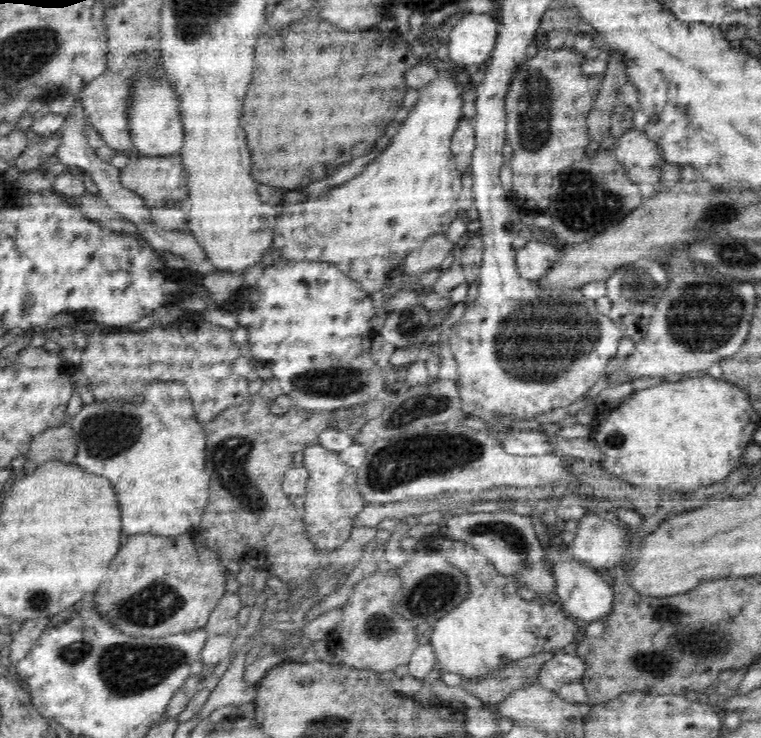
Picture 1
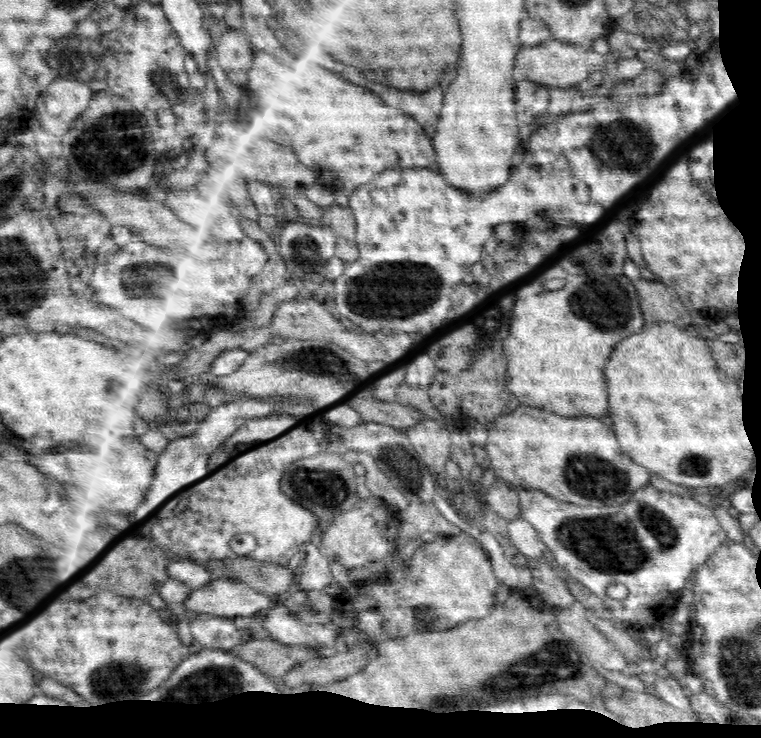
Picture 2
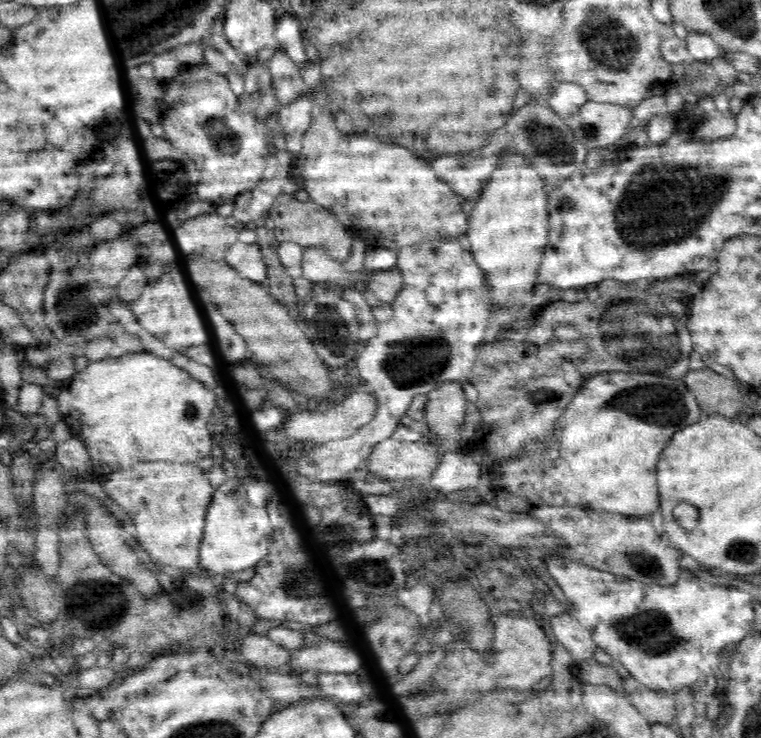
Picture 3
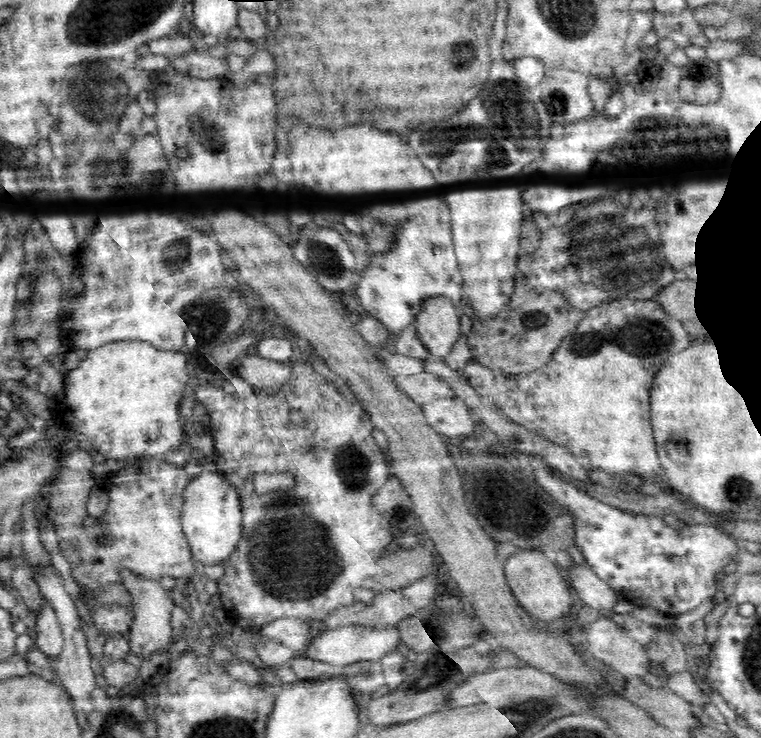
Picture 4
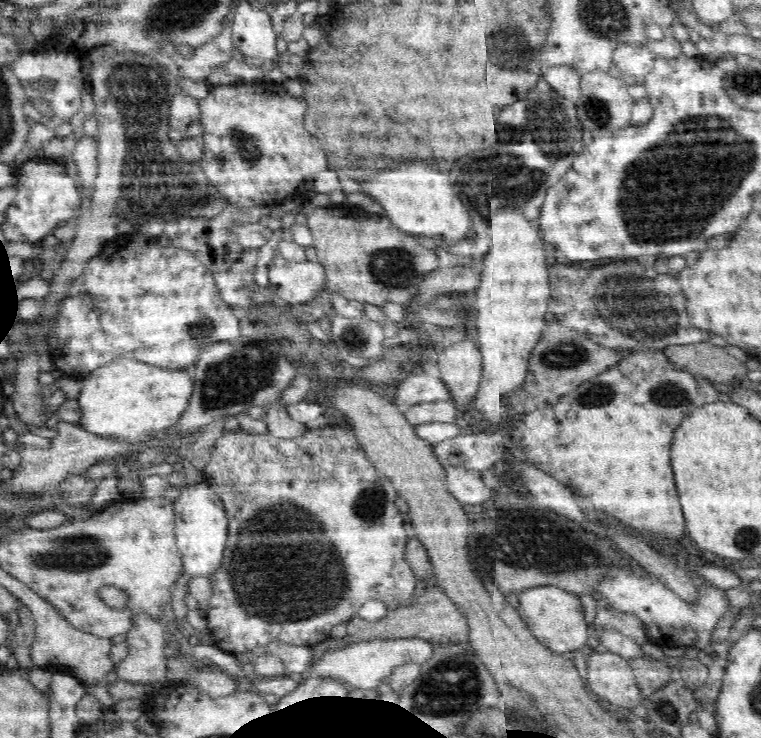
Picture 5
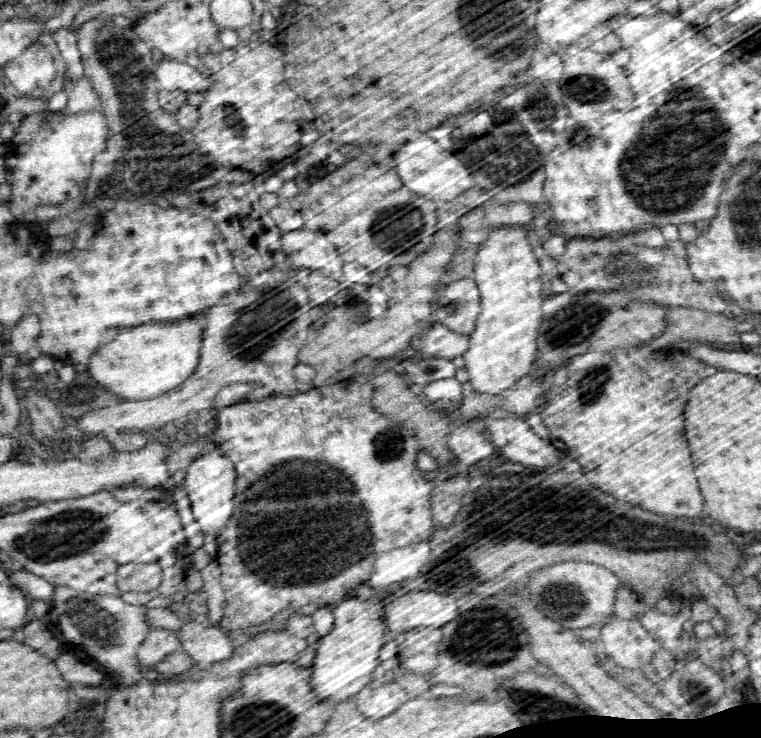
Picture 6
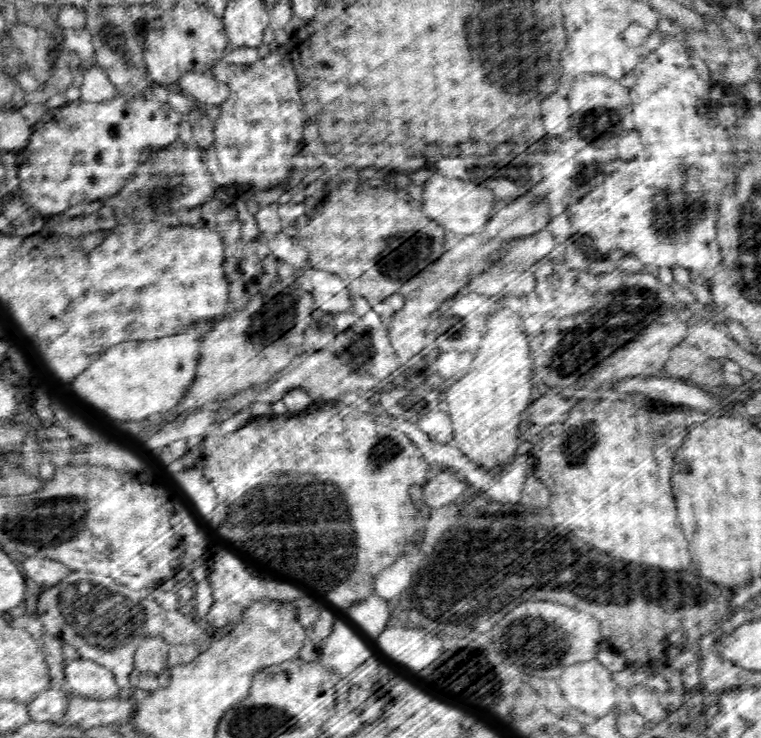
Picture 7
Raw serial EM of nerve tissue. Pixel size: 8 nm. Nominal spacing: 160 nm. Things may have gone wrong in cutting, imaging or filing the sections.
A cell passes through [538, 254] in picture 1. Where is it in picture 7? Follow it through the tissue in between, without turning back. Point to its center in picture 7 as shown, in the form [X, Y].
[330, 294]

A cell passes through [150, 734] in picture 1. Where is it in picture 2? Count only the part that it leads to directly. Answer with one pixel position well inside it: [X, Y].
[622, 642]

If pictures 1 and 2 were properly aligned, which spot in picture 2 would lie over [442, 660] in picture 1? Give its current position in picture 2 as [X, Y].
[295, 557]

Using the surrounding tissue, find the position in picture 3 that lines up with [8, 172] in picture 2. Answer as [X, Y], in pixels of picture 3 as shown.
[77, 206]

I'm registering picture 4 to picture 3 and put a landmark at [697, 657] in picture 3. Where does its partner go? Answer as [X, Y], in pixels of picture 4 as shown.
[699, 594]

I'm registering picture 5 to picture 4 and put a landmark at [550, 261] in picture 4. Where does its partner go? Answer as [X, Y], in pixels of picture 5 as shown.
[576, 310]

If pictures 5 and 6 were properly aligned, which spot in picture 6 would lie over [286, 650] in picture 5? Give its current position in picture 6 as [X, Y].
[303, 618]

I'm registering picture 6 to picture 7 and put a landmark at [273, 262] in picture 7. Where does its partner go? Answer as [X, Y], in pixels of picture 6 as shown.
[278, 233]

